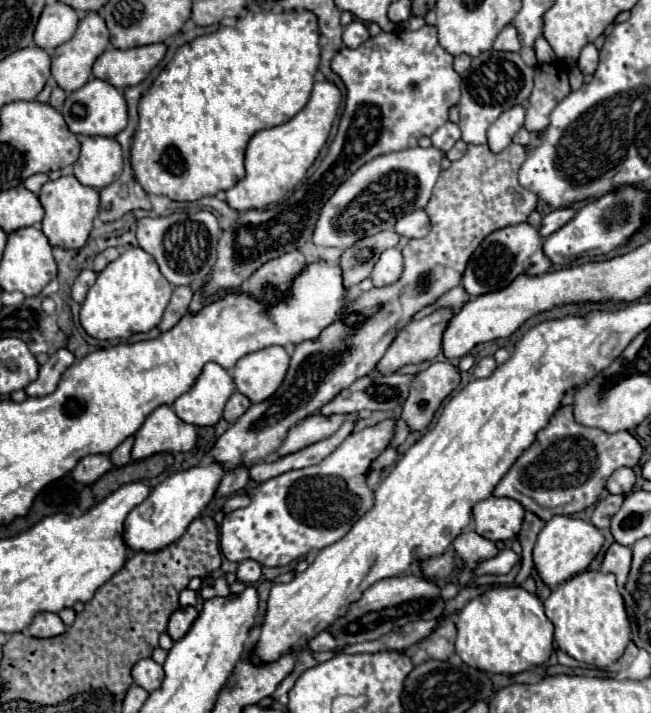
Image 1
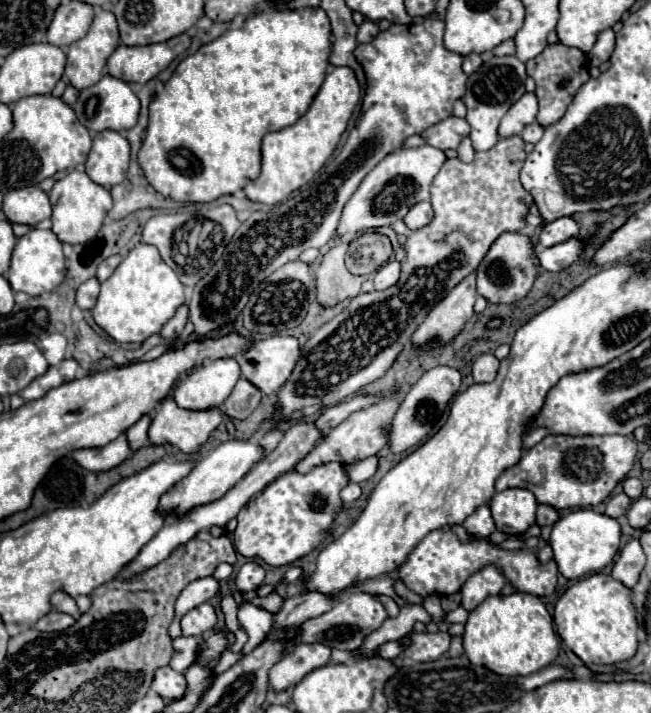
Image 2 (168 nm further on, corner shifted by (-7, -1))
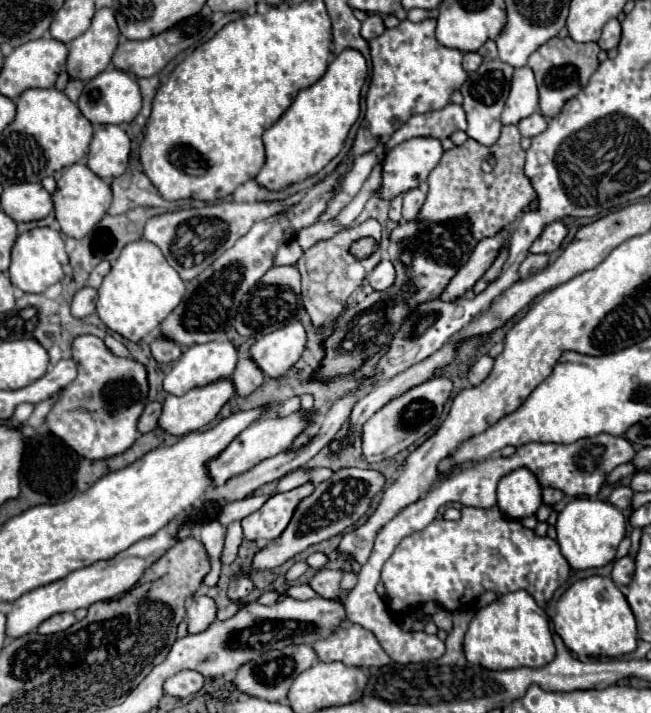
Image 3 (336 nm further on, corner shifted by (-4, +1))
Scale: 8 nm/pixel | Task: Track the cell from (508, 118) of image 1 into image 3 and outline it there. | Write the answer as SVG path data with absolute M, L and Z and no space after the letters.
M530 67L514 71L512 89L502 111L502 125L516 125L520 119L538 111L538 89Z

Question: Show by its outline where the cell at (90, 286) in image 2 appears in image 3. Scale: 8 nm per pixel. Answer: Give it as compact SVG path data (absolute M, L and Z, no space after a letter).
M82 287L74 299L72 299L72 315L78 319L84 319L94 313L94 301L96 301L96 289L92 287Z

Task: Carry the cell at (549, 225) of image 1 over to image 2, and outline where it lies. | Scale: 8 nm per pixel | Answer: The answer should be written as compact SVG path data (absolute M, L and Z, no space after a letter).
M561 217L541 229L539 245L541 247L553 247L559 243L565 243L579 235L579 225L571 217Z

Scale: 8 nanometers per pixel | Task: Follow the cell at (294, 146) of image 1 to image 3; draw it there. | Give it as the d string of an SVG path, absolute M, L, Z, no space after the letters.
M344 49L334 57L322 79L302 89L290 109L264 133L266 163L254 181L268 191L284 191L324 169L340 153L350 127L360 115L360 89L366 75L366 59L358 51Z

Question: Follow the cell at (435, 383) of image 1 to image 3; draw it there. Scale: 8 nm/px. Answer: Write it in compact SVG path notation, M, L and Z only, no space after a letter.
M432 377L412 389L408 389L404 395L392 399L388 405L384 405L380 411L376 411L366 423L362 433L362 453L368 463L378 463L384 459L392 459L396 453L408 449L412 443L416 443L420 437L424 437L428 431L432 431L438 425L438 419L442 415L444 403L448 401L452 393L452 381L448 377Z

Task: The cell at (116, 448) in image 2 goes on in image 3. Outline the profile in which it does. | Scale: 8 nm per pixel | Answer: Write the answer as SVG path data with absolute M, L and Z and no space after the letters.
M94 335L74 339L72 359L78 365L78 377L64 389L64 395L46 419L52 433L56 433L56 437L60 437L80 457L90 461L124 453L140 435L136 423L148 403L146 369L134 359L112 355L104 341Z

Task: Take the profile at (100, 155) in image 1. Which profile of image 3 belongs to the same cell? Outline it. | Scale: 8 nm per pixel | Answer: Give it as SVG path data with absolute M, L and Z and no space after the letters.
M94 125L88 169L100 179L120 177L128 167L130 139L118 125Z

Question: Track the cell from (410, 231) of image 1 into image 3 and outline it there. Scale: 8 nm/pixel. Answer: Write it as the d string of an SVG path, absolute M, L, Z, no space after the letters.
M412 189L408 193L404 193L404 207L402 207L402 217L406 221L414 221L422 209L426 201L426 193L424 189Z

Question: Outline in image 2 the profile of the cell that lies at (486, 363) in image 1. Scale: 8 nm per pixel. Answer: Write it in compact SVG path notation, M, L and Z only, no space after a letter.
M485 353L481 355L475 363L473 363L473 379L475 383L489 383L495 379L499 369L499 359L493 353Z

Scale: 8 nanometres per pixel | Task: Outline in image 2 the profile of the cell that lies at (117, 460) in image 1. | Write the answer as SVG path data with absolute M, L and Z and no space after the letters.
M143 415L135 425L131 425L127 429L127 439L129 439L129 445L131 445L133 451L137 451L143 445L147 445L147 439L149 439L147 437L147 429L149 429L149 425L151 425L151 417Z

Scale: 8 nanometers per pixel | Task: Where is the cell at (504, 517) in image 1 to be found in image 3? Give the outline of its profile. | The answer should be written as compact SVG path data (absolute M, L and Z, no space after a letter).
M516 469L502 477L496 491L496 505L508 519L532 517L542 505L542 491L536 477L528 469Z

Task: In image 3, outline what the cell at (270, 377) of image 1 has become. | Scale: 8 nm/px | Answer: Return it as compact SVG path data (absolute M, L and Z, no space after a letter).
M296 321L256 339L256 343L248 349L248 357L260 365L260 371L266 377L278 379L300 359L304 345L306 333L304 327Z

